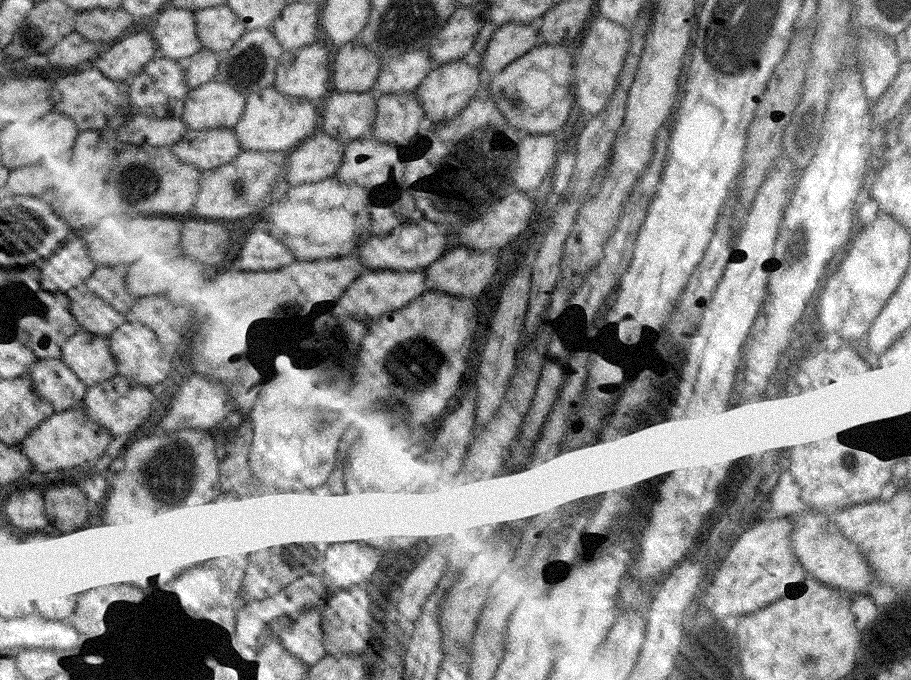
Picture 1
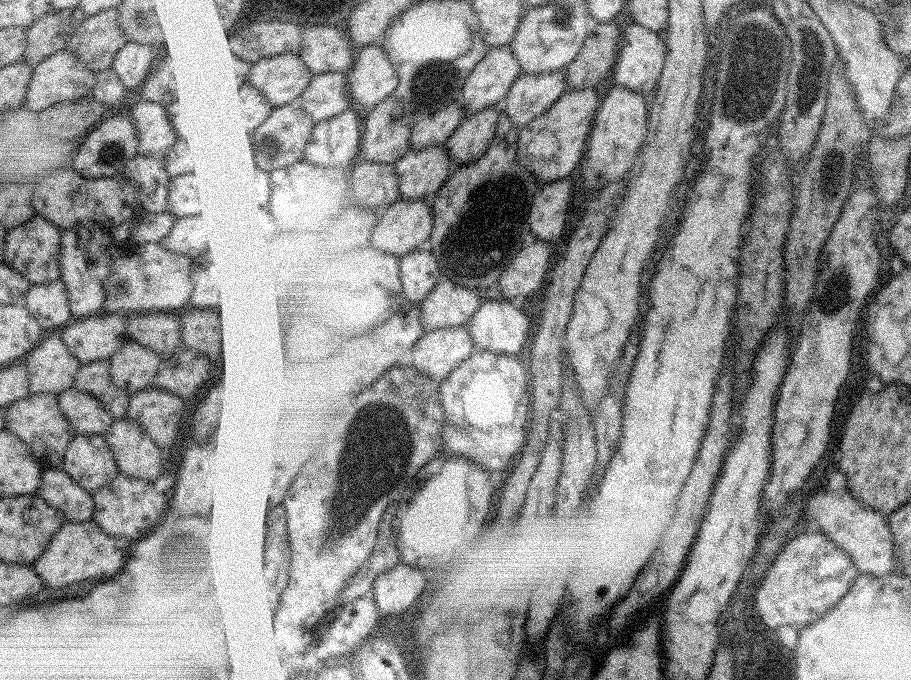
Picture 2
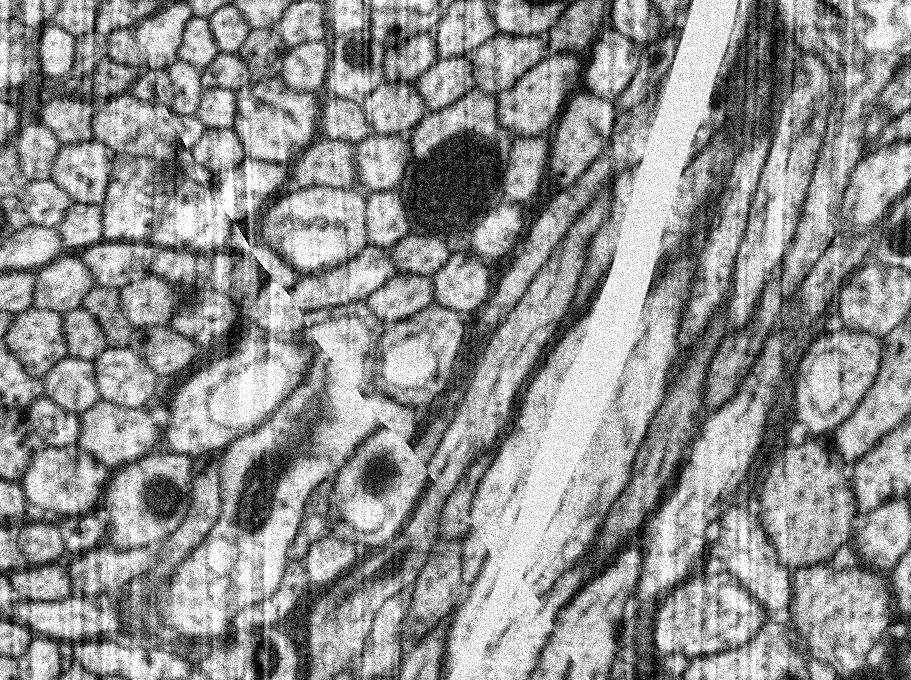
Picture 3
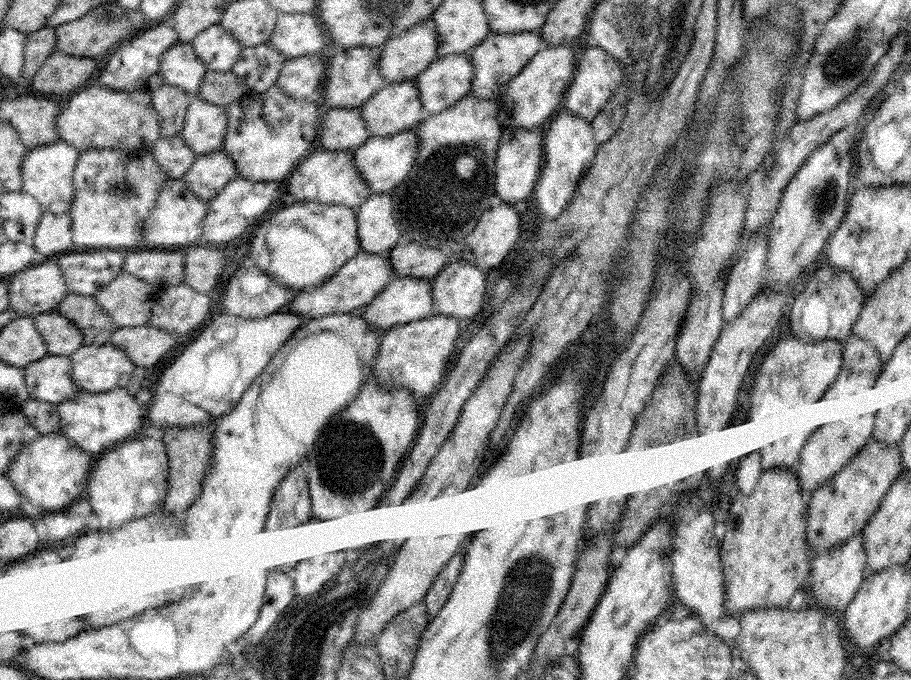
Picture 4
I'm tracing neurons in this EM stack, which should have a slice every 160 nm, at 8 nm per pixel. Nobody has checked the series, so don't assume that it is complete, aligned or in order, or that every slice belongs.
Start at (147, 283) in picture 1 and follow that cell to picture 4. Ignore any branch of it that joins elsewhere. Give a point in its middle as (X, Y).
(129, 300)

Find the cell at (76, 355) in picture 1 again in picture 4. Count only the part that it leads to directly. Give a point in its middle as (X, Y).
(49, 379)

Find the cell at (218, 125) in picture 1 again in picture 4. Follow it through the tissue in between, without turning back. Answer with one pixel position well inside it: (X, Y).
(205, 130)

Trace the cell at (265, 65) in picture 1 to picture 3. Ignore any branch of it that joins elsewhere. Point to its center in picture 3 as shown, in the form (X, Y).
(264, 51)

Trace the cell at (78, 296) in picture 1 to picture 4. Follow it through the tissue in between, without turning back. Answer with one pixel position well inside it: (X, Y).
(64, 338)

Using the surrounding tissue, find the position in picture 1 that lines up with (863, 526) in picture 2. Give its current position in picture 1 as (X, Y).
(798, 535)

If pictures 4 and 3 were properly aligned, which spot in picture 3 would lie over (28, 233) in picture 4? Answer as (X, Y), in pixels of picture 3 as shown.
(68, 218)

